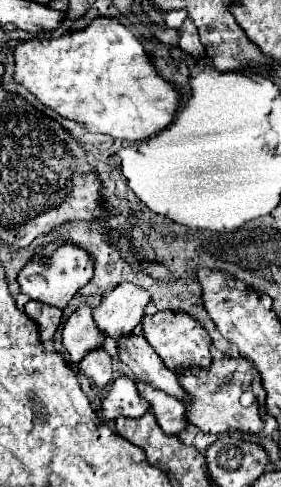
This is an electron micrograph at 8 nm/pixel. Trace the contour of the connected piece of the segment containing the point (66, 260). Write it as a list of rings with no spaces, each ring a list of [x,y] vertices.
[[[61,243],[51,255],[43,257],[33,257],[29,261],[29,265],[25,265],[17,277],[21,291],[35,301],[41,301],[45,305],[53,305],[63,309],[71,297],[89,283],[89,279],[93,277],[93,259],[91,255],[87,255],[87,251],[81,251],[77,245],[71,243]]]

